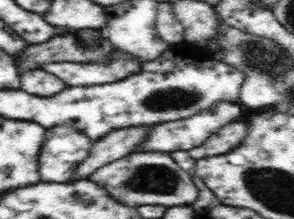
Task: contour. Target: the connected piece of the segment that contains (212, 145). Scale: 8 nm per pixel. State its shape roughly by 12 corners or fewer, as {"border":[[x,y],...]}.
{"border":[[234,120],[218,129],[200,147],[193,159],[222,155],[238,147],[248,125]]}

